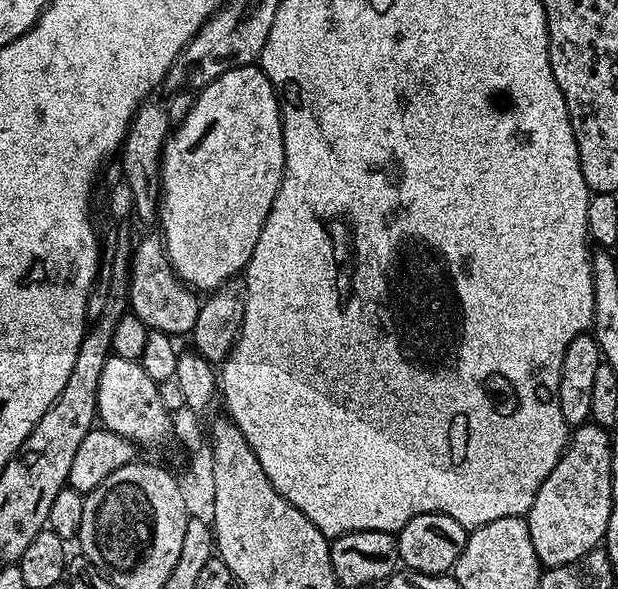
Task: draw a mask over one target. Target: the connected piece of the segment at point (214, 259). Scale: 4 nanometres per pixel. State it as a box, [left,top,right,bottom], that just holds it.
[158,64,284,291]

